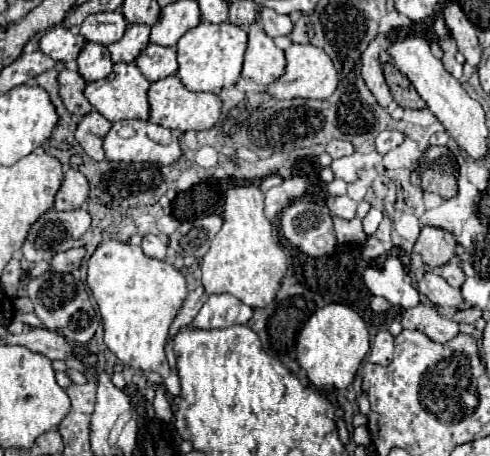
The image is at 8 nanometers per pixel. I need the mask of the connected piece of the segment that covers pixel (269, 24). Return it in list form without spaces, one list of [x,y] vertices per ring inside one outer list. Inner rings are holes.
[[[267,7],[261,9],[261,23],[263,23],[263,29],[269,37],[289,35],[291,29],[293,29],[293,23],[291,23],[289,15],[281,15],[281,13],[277,13],[273,9],[267,9]]]

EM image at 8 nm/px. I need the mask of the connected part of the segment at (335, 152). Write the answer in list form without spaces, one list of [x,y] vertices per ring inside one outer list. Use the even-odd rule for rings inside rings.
[[[333,139],[327,143],[327,153],[333,157],[333,159],[339,159],[339,157],[345,157],[345,155],[353,155],[353,145],[349,141],[339,141],[339,139]]]

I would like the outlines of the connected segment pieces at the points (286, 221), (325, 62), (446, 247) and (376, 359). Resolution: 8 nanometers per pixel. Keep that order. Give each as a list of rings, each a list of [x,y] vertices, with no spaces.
[[[297,201],[283,209],[283,237],[311,257],[331,253],[337,245],[333,221],[325,207],[311,201]]]
[[[293,43],[285,49],[285,57],[287,57],[287,69],[285,73],[273,83],[269,85],[267,93],[273,97],[285,97],[285,99],[295,99],[295,97],[303,97],[303,99],[327,99],[335,87],[337,87],[337,69],[331,61],[331,57],[315,47],[315,45],[301,45],[301,43]]]
[[[423,227],[421,235],[413,247],[429,267],[443,267],[455,255],[455,237],[449,231],[437,227]]]
[[[379,331],[371,343],[369,351],[369,363],[379,363],[379,365],[389,365],[393,359],[393,337],[389,331]]]

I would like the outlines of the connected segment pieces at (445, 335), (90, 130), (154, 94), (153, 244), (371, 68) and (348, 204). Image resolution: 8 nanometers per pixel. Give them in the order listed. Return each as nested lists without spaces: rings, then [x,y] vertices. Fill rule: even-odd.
[[[419,303],[413,309],[407,309],[401,319],[403,329],[417,329],[437,343],[447,343],[459,333],[459,325],[443,315],[433,305]]]
[[[91,111],[87,117],[83,117],[83,121],[77,125],[75,137],[79,141],[79,145],[85,149],[85,153],[95,159],[95,161],[103,161],[105,153],[103,153],[103,139],[111,129],[111,121],[107,121],[101,113]]]
[[[177,75],[165,77],[161,81],[151,83],[149,89],[149,105],[151,105],[151,117],[149,121],[163,125],[173,131],[205,131],[211,129],[219,117],[221,117],[221,99],[215,93],[195,93],[189,91]]]
[[[145,235],[141,249],[145,255],[155,257],[155,259],[165,259],[165,251],[167,251],[167,241],[161,239],[159,235]]]
[[[377,35],[361,55],[361,75],[381,107],[387,107],[391,103],[391,93],[383,79],[383,65],[391,59],[387,53],[389,43],[391,41],[385,35]]]
[[[341,195],[341,197],[329,197],[327,207],[333,215],[337,215],[341,219],[353,219],[357,203],[349,195]]]

